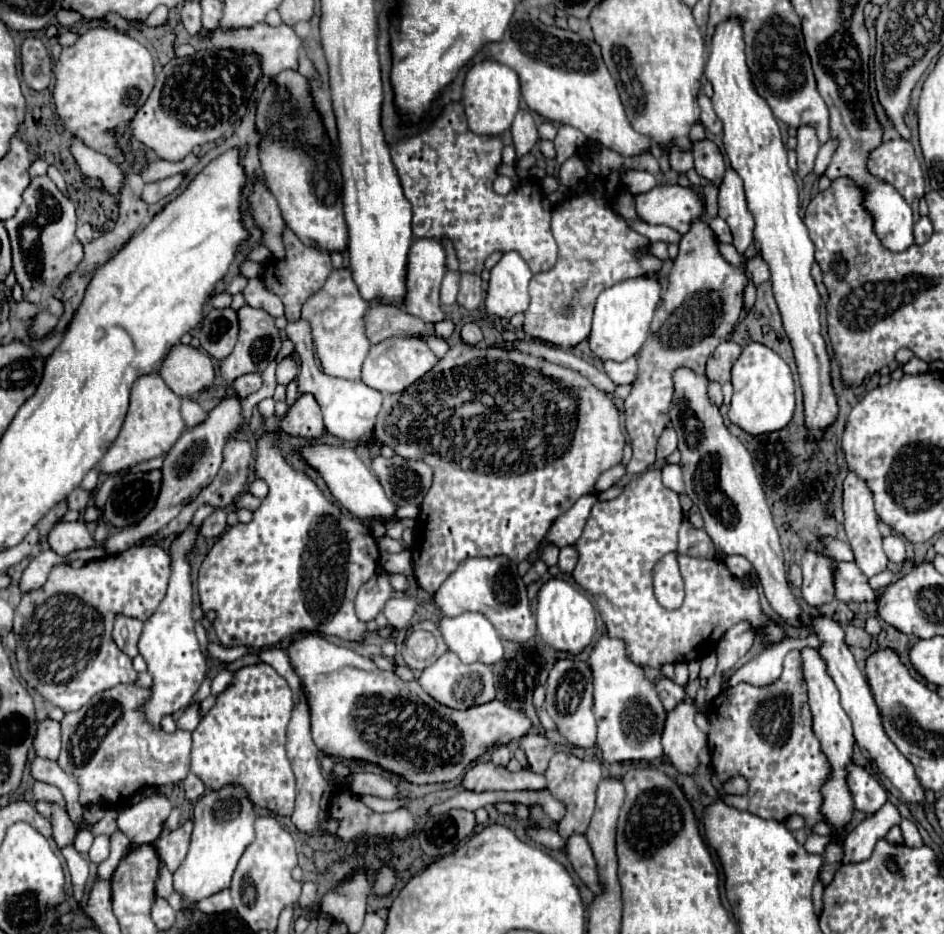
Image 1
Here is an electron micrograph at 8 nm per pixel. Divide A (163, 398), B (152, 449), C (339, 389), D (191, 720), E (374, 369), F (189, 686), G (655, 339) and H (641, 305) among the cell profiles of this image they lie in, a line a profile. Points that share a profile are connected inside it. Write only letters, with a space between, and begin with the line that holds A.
A B
C
D
E
F
G
H

